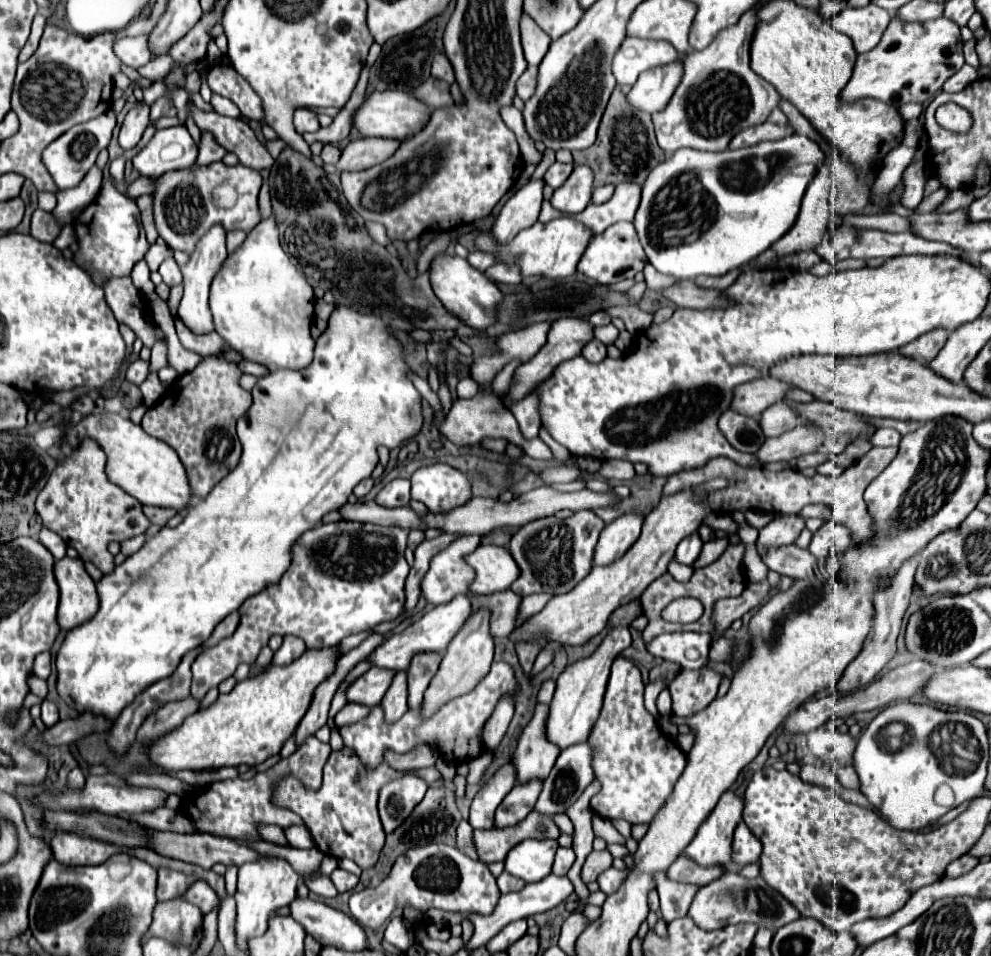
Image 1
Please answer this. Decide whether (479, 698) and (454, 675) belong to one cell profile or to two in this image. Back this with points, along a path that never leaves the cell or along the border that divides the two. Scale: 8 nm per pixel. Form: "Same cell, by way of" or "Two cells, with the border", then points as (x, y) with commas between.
Two cells, with the border (419, 708), (425, 718), (430, 718), (447, 702), (470, 693), (486, 677), (494, 661)

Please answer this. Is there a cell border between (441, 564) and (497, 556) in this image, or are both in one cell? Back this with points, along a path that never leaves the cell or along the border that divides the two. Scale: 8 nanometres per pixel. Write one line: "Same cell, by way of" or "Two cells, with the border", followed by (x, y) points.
Two cells, with the border (474, 580), (475, 569), (471, 568), (470, 564), (467, 564), (465, 558), (470, 553), (473, 553), (476, 547), (481, 544)

